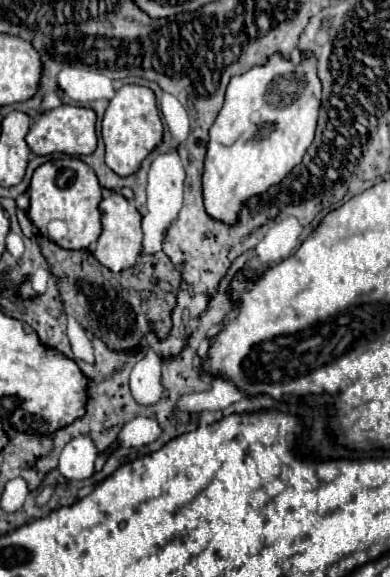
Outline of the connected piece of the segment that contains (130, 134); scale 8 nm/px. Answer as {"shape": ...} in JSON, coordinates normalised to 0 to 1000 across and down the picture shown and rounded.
{"shape":[[[318,146],[297,156],[262,208],[262,243],[272,253],[272,288],[303,305],[344,302],[359,281],[415,243],[415,211],[400,187],[400,166],[385,153],[354,146]]]}

